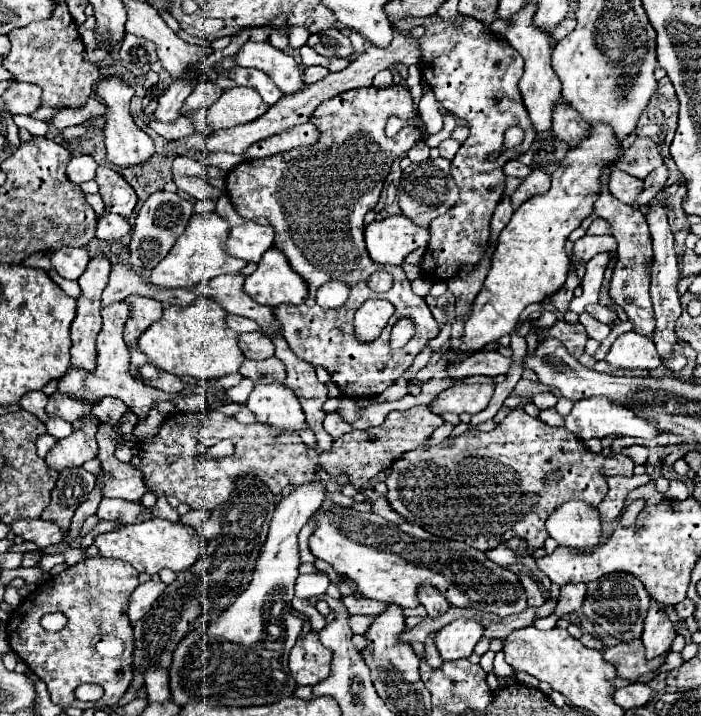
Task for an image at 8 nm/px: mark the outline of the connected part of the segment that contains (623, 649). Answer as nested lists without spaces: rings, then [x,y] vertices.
[[[641,639],[635,641],[627,641],[627,643],[617,643],[615,647],[607,647],[605,649],[605,661],[613,663],[617,667],[617,675],[623,679],[639,679],[645,673],[653,673],[659,669],[659,665],[663,663],[663,655],[649,661],[645,659],[645,649]]]

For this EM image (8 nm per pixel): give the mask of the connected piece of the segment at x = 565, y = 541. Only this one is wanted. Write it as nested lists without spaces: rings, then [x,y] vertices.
[[[571,499],[551,513],[547,519],[547,533],[559,545],[589,551],[601,537],[599,511],[581,499]]]

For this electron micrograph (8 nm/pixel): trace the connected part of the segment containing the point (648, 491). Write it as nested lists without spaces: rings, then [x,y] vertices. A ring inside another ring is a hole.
[[[649,483],[649,485],[641,487],[641,489],[633,489],[633,491],[627,495],[627,501],[633,501],[633,499],[637,499],[637,497],[645,497],[645,499],[647,499],[647,505],[657,505],[657,501],[665,499],[665,497],[655,489],[655,483]]]

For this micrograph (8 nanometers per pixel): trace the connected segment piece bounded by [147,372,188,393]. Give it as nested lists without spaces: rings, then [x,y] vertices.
[[[162,372],[158,378],[149,380],[147,384],[167,393],[180,393],[188,387],[177,376],[167,372]]]

